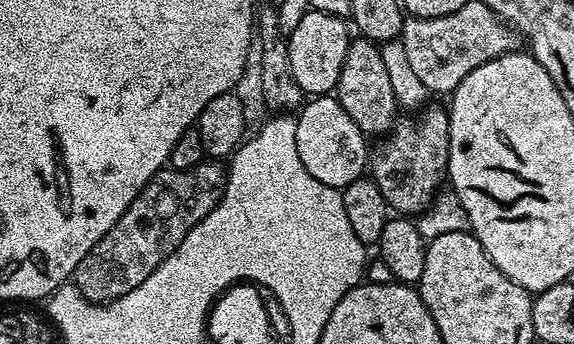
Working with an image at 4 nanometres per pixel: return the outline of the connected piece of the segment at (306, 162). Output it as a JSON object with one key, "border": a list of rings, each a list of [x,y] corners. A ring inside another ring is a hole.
{"border":[[[332,94],[309,99],[299,109],[296,116],[296,145],[302,166],[306,166],[306,170],[318,178],[318,182],[331,188],[342,190],[350,182],[361,179],[370,164],[369,141],[364,132],[354,126],[354,118],[342,110]]]}

